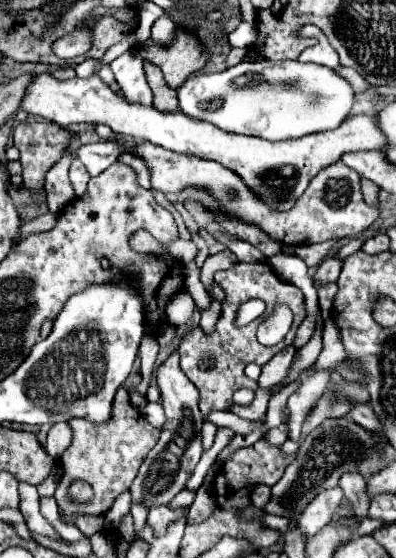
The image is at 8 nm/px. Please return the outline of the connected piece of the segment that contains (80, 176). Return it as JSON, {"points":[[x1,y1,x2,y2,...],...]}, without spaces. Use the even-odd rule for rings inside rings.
{"points":[[74,157,72,165,70,165,70,183,76,191,76,197,80,197,84,193,84,189,88,185,88,179,90,179,90,175,86,173,86,167,80,163,80,159]]}

